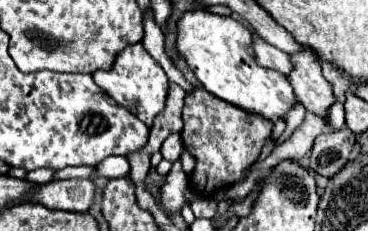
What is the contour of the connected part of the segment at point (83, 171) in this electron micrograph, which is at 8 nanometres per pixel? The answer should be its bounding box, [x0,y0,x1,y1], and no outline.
[52,166,95,181]

